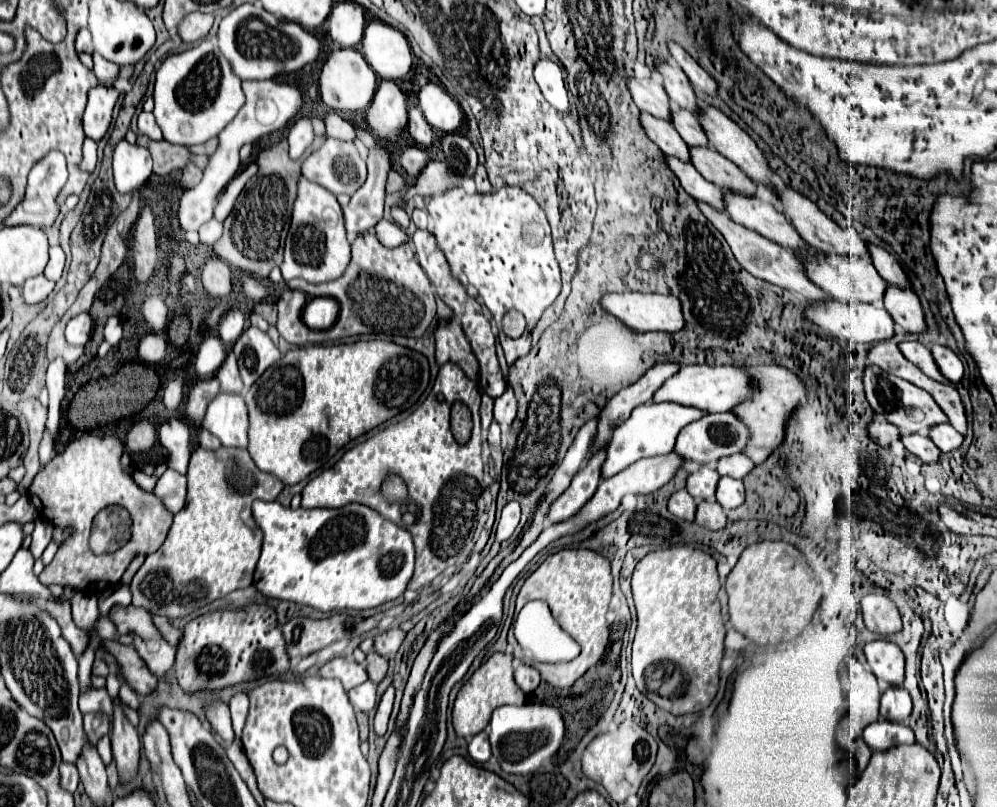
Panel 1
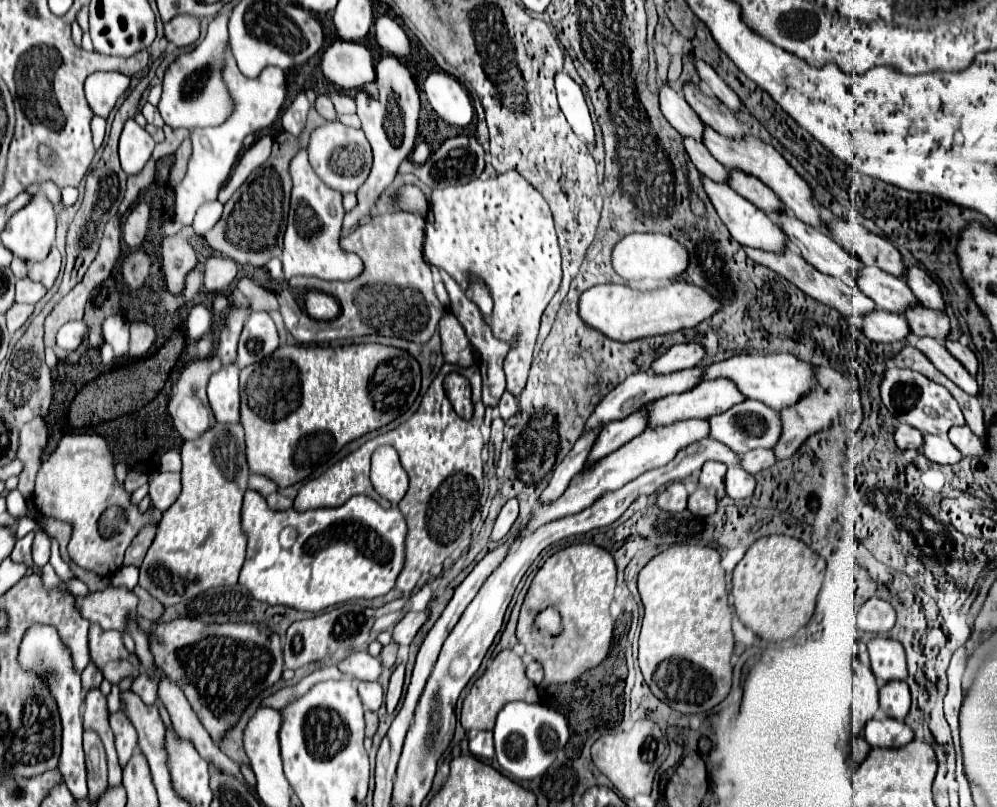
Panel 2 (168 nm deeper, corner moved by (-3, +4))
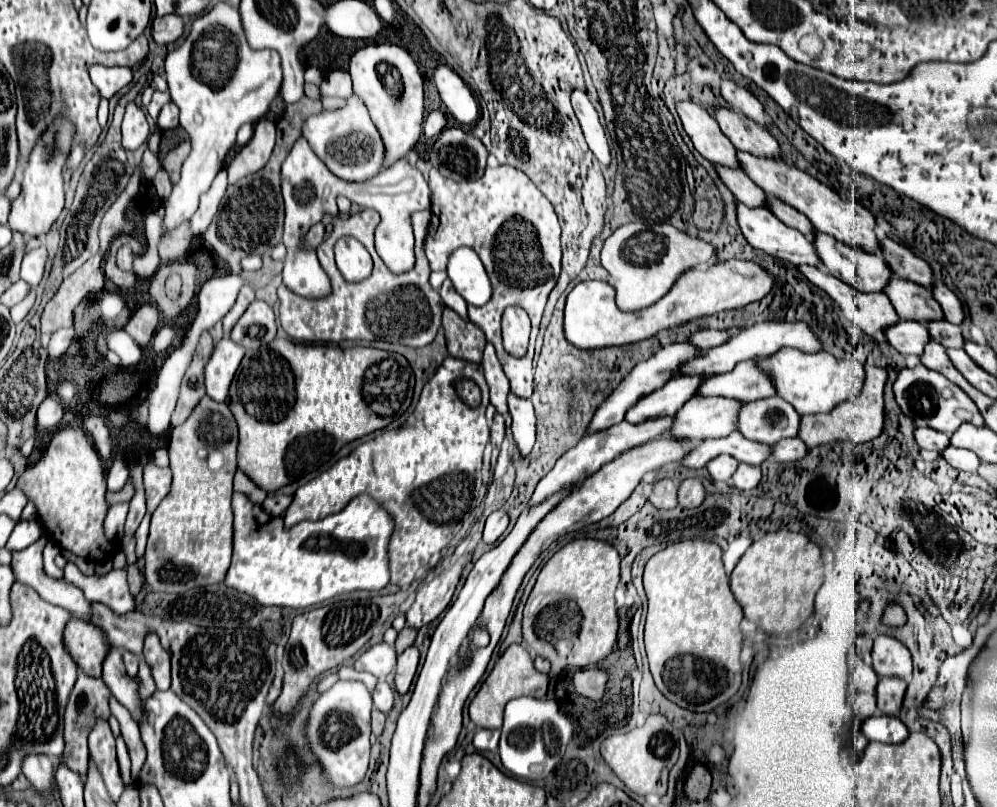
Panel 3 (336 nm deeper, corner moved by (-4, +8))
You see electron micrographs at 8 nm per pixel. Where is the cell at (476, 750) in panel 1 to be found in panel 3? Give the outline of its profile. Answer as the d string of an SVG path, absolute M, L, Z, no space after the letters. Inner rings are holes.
M479 729L473 737L473 745L477 751L497 751L499 731L497 729Z

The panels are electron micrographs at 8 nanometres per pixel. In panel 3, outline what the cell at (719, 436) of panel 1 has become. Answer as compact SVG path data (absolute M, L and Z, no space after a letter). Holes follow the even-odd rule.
M775 395L745 403L739 409L735 425L743 437L771 445L779 439L797 435L799 413L795 413L787 401Z

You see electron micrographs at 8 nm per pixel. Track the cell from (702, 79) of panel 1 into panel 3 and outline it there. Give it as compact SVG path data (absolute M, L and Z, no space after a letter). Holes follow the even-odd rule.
M725 79L721 81L721 95L723 99L733 105L737 111L745 113L749 119L753 119L755 123L759 123L761 127L765 127L769 123L765 111L763 111L763 105L757 101L757 97L753 93L749 93L747 89L735 85L733 81Z

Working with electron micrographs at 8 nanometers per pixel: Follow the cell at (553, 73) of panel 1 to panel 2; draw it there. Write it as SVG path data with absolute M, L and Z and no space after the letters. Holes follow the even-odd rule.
M558 73L556 75L556 93L558 93L560 109L566 115L574 133L584 143L594 145L596 135L594 135L590 111L588 111L588 105L586 105L586 99L584 99L584 93L582 93L580 85L574 83L568 73Z

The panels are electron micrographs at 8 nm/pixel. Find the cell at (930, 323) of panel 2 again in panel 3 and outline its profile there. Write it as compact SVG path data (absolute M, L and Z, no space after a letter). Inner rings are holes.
M941 319L941 321L929 321L927 329L929 329L931 339L935 339L937 343L941 343L943 347L957 347L957 349L961 349L963 343L965 343L959 325L953 325L953 323L945 321L945 319Z

